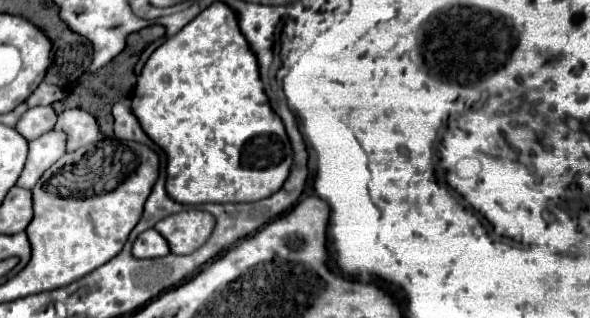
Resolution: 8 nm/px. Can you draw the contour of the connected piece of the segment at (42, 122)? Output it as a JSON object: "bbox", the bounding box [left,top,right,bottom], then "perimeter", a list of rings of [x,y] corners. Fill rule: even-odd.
{"bbox":[16,107,56,141],"perimeter":[[[32,107],[28,109],[16,125],[16,131],[24,135],[24,139],[32,141],[44,133],[48,133],[56,123],[56,113],[52,107]]]}

